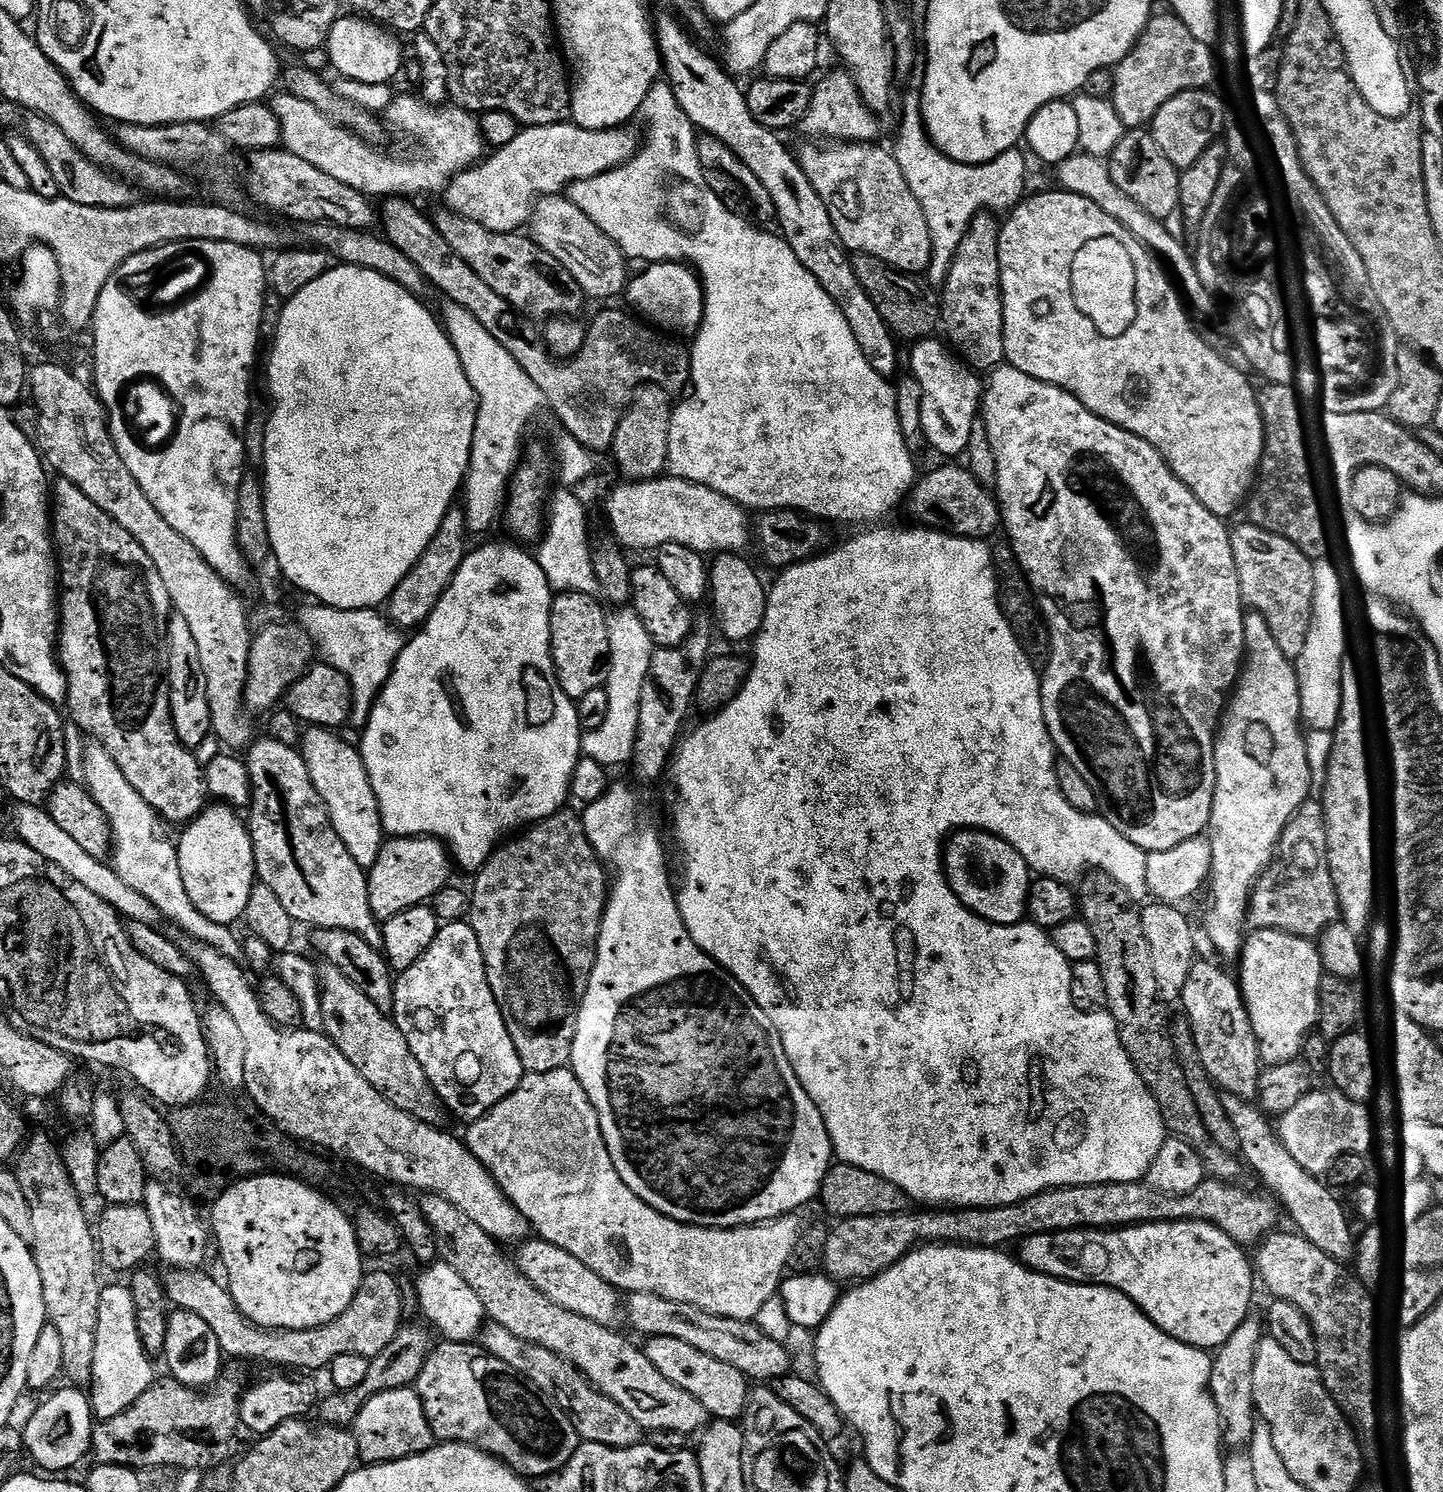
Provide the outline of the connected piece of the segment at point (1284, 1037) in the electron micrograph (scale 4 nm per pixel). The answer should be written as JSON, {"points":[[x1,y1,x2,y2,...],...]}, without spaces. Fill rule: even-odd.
{"points":[[1258,928,1249,931,1243,937,1242,947,1238,953,1240,959,1240,976,1238,987,1244,1008,1248,1012,1250,1026,1256,1039,1256,1049,1260,1052,1265,1065,1291,1064,1297,1059,1300,1047,1304,1044,1304,1035,1315,1029,1318,1024,1320,997,1318,993,1318,950,1312,946,1311,939,1295,936,1289,932,1279,932,1273,928]]}

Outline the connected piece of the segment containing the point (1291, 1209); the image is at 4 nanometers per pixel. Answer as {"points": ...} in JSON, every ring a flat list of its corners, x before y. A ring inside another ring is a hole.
{"points":[[1225,1095,1223,1097,1224,1113,1232,1124,1236,1135,1239,1155,1243,1163,1248,1164,1260,1175,1260,1180,1265,1189,1278,1201,1279,1207,1288,1211,1292,1219,1291,1227,1299,1235,1333,1258,1343,1257,1343,1252,1349,1251,1354,1240,1354,1232,1348,1229,1344,1221,1344,1212,1336,1205,1336,1200,1331,1196,1329,1185,1323,1179,1317,1178,1313,1173,1305,1172,1290,1158,1290,1154,1280,1145,1275,1133,1270,1134,1268,1126,1269,1117,1261,1112,1255,1103,1243,1100,1237,1096]]}

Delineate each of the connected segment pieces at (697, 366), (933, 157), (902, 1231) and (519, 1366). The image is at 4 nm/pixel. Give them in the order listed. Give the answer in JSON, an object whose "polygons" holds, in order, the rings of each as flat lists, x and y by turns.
{"polygons":[[[667,82,652,85,642,102,639,115,648,119,648,133,642,136,642,147,636,155,606,174,598,174,577,184,569,184,566,195,569,200,575,202,578,210,582,210,582,214,586,214,586,218,590,218,590,222,594,222,594,226,598,226,598,230,602,230,602,234,613,237,616,243,623,247,625,253,630,254,633,261,644,259,644,262,666,260,683,262,694,269,703,283,704,321,690,344,692,354,690,391,683,397,685,400,681,404,679,401,672,410,668,435,667,475,701,484,710,490,718,490,718,494,730,498,736,504,741,504,745,510,753,510,752,508,791,510,803,512,805,516,821,522,833,520,836,524,872,524,875,520,890,515,899,504,901,507,905,503,908,493,912,491,912,486,918,479,916,464,912,461,913,449,909,448,908,443,902,438,902,430,898,426,895,387,885,377,880,376,874,370,874,366,870,366,870,362,866,362,866,354,862,354,858,342,854,342,850,322,846,322,846,314,842,314,834,298,830,298,830,294,822,290,818,278,814,278,814,274,810,274,810,270,806,270,806,266,798,262,798,254,790,250,784,237,759,232,751,219,748,221,735,216,720,201,719,194,708,185,709,177,698,162,696,149,698,129,690,122,690,118,686,118,682,106,678,106,678,98,674,98,674,90]],[[914,90,905,96,903,93,902,104,903,100,904,113,900,116,900,129,896,132,894,155,898,166,902,166,902,178,906,178,914,198,918,198,922,206,922,214,926,216,930,230,932,261,926,273,927,283,940,286,948,276,954,254,973,218,985,210,1011,210,1022,201,1026,188,1026,160,1021,149,1015,148,985,164,954,162,932,145,924,130,920,92]],[[1206,1178,1204,1181,1198,1185,1197,1188,1194,1190,1190,1190,1186,1194,1182,1194,1181,1196,1167,1196,1165,1192,1156,1192,1152,1188,1148,1187,1147,1183,1144,1182,1137,1182,1135,1184,1077,1184,1075,1188,1048,1188,1045,1192,1039,1192,1038,1194,1034,1194,1030,1198,1026,1198,1025,1200,1019,1200,1018,1202,1014,1202,1010,1206,1002,1206,1001,1208,958,1208,955,1210,916,1210,920,1212,915,1212,915,1210,909,1210,907,1212,899,1212,898,1214,882,1214,881,1216,871,1216,870,1218,850,1218,849,1220,842,1220,831,1225,830,1231,828,1233,828,1237,826,1238,826,1250,824,1251,824,1262,822,1265,823,1271,827,1273,827,1275,831,1276,833,1280,837,1282,843,1282,843,1280,852,1280,848,1282,863,1282,865,1280,871,1280,874,1276,881,1276,887,1268,890,1266,894,1266,897,1264,903,1256,908,1255,908,1253,913,1252,914,1249,919,1248,926,1244,967,1244,969,1248,994,1248,999,1249,1001,1246,1008,1246,1004,1244,1012,1244,1015,1245,1017,1242,1024,1239,1025,1236,1033,1236,1034,1234,1046,1234,1047,1232,1061,1232,1062,1230,1070,1230,1071,1228,1126,1228,1129,1224,1153,1224,1154,1222,1162,1222,1163,1220,1205,1220,1207,1224,1213,1224,1214,1226,1218,1226,1218,1230,1222,1230,1230,1237,1230,1239,1235,1240,1237,1244,1241,1246,1249,1246,1248,1244,1255,1245,1257,1241,1263,1239,1265,1236,1269,1235,1277,1227,1276,1224,1276,1212,1278,1213,1278,1204,1275,1199,1267,1191,1259,1190,1260,1192,1251,1192,1248,1188,1239,1188,1241,1185,1236,1182,1225,1182,1222,1180,1213,1180,1211,1178]],[[491,1322,484,1324,478,1343,485,1352,506,1362,506,1366,514,1366,514,1370,525,1376,529,1384,535,1384,539,1392,543,1392,562,1411,568,1413,581,1441,605,1444,611,1448,633,1448,635,1444,645,1439,645,1429,641,1428,638,1422,634,1422,634,1418,630,1418,630,1414,626,1414,626,1410,622,1410,618,1402,603,1396,569,1360,563,1360,558,1354,542,1346,531,1344,510,1334,506,1326]]]}

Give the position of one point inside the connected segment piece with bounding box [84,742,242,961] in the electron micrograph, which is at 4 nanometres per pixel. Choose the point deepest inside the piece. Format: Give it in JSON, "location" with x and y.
{"location":[144,854]}

